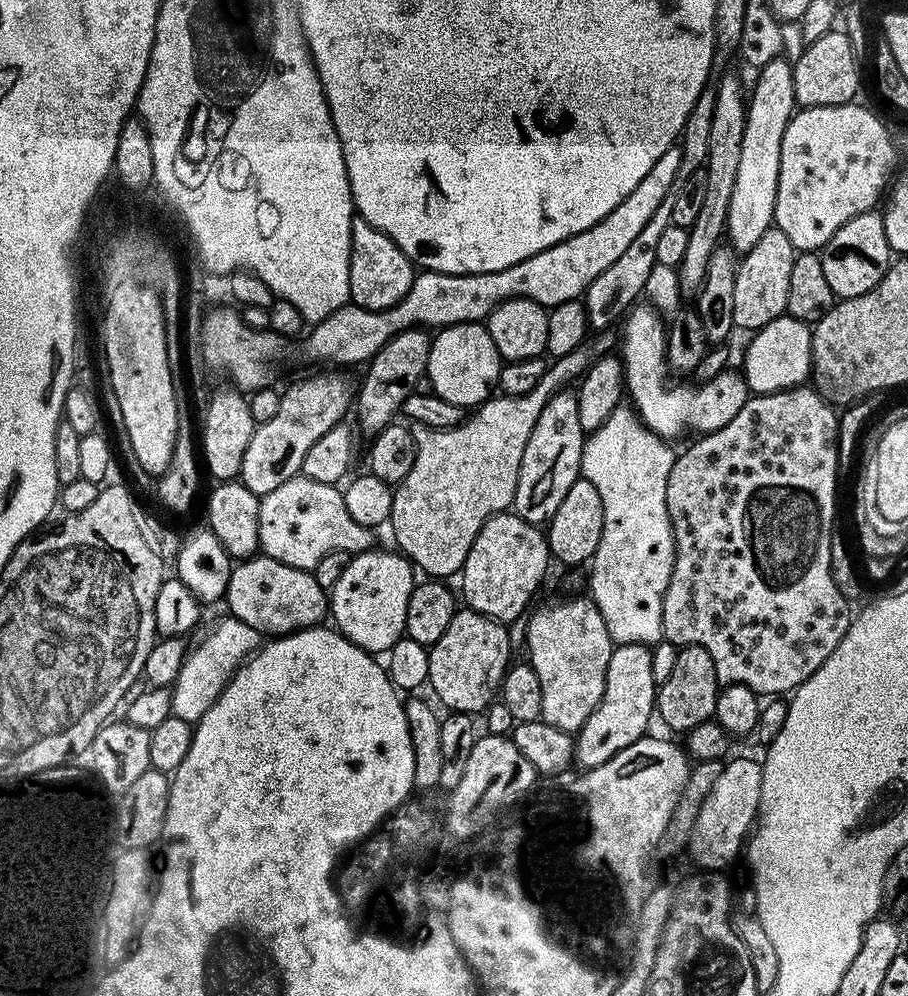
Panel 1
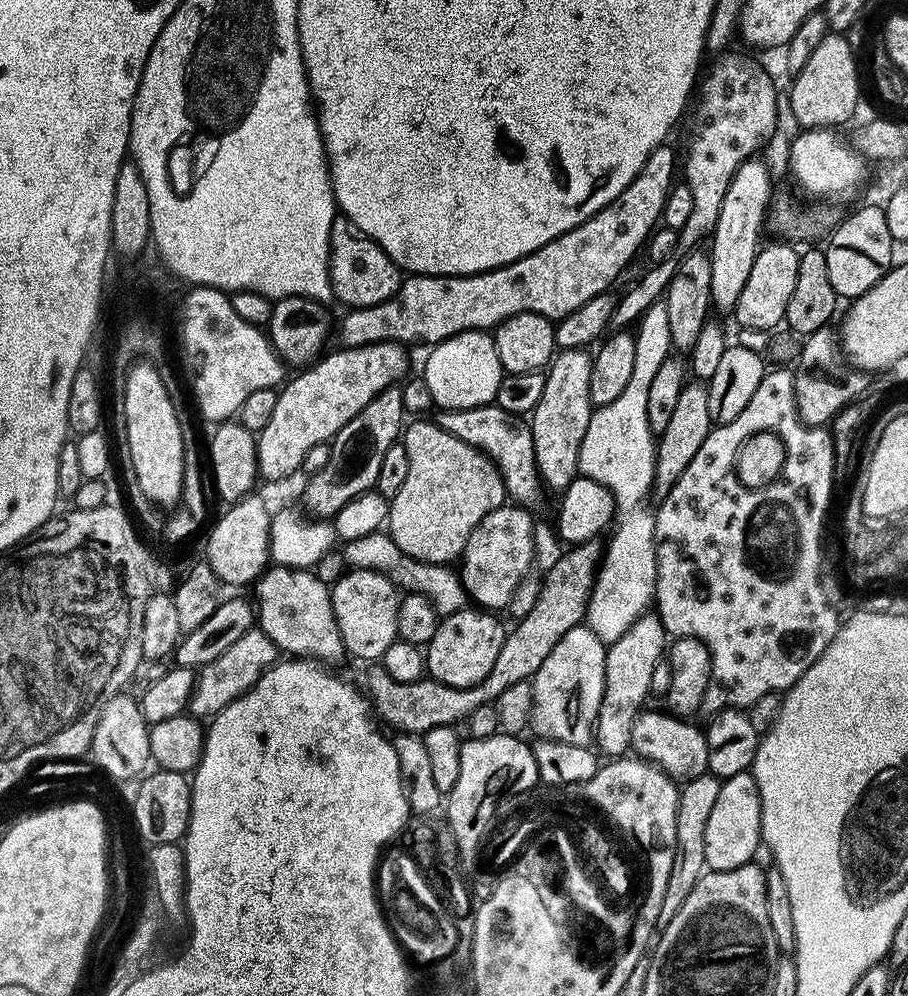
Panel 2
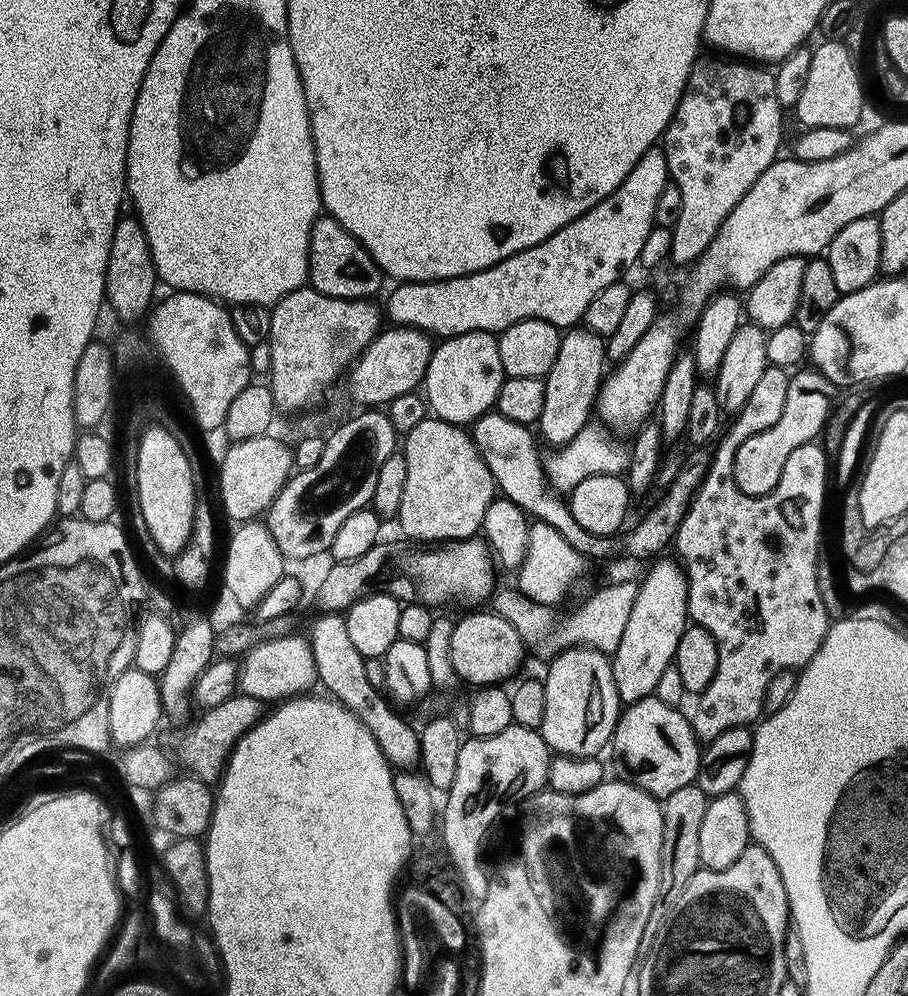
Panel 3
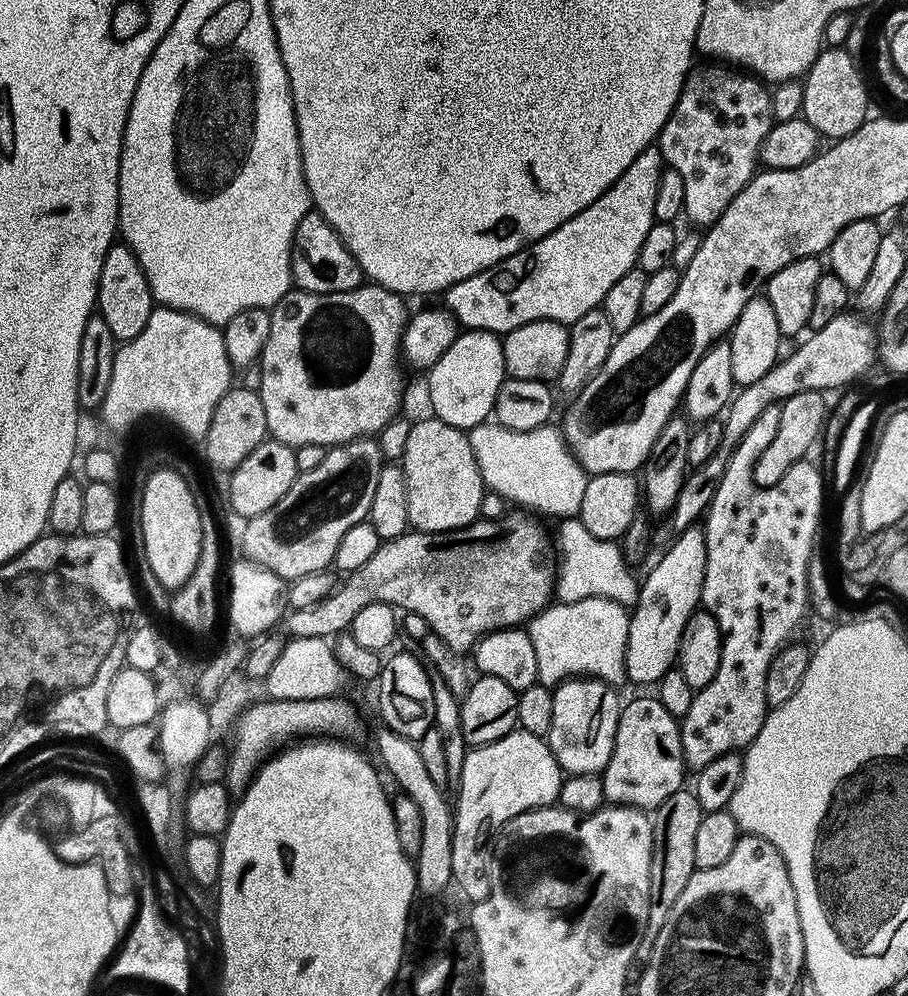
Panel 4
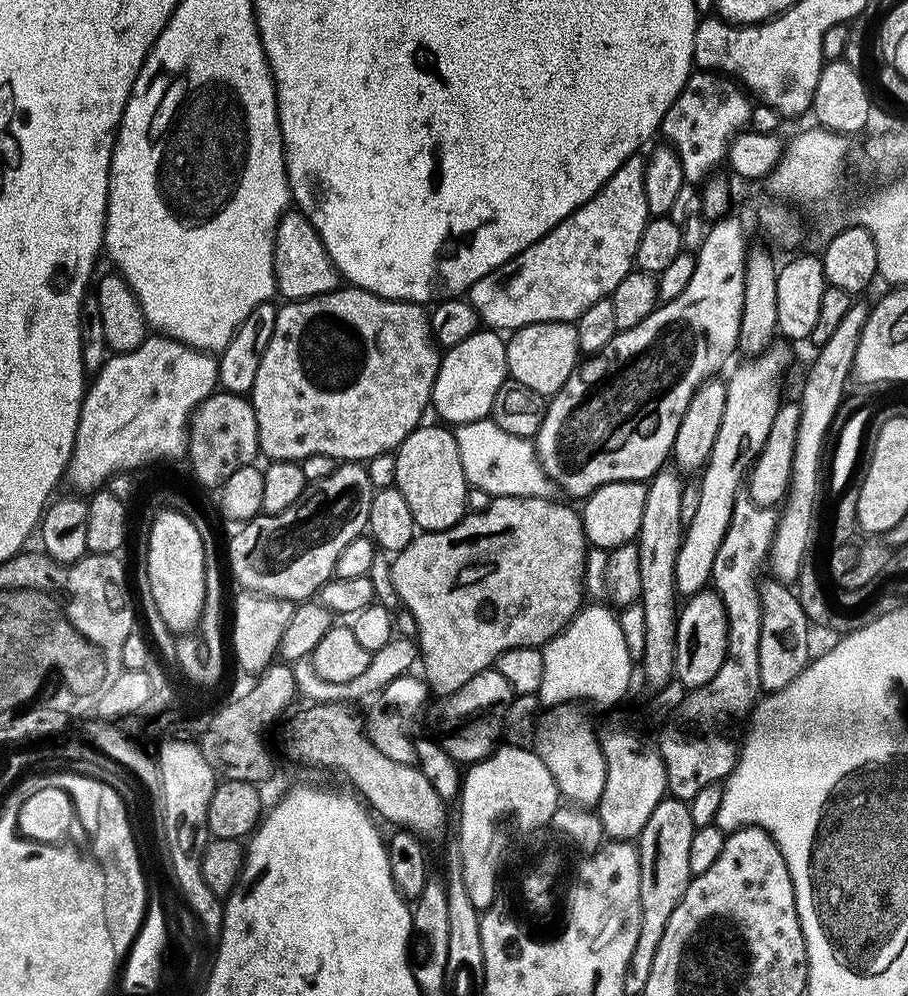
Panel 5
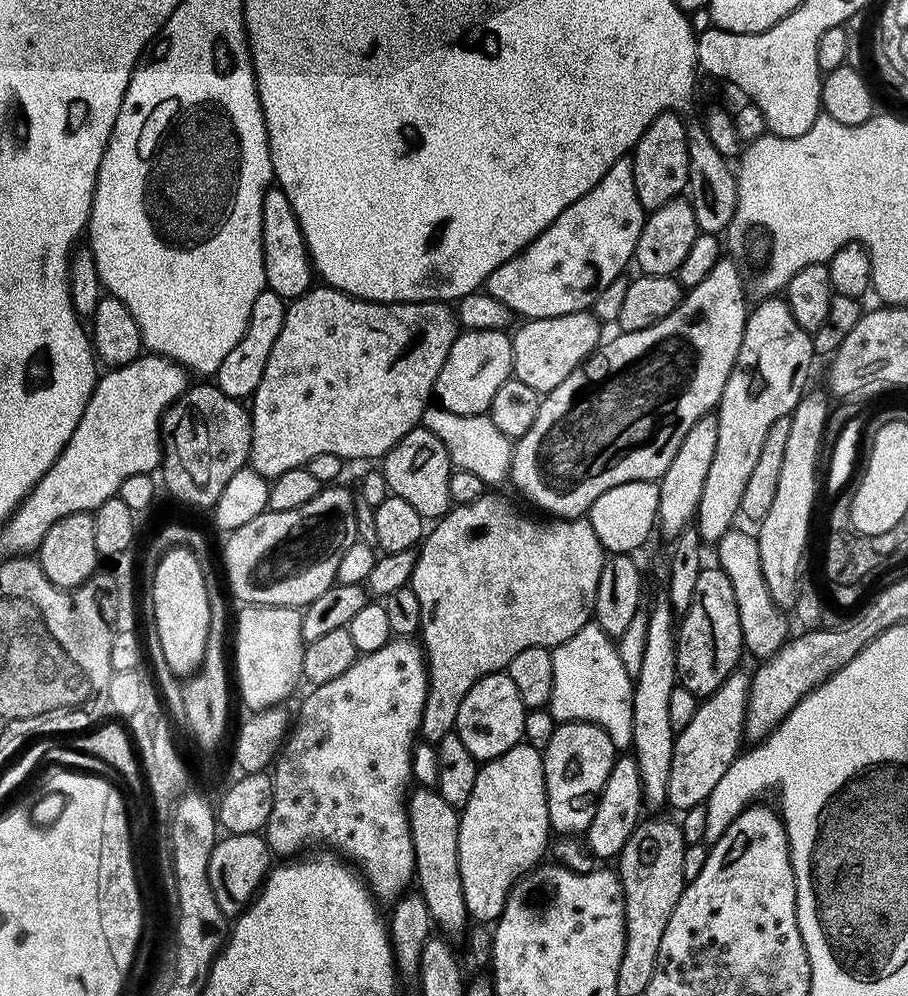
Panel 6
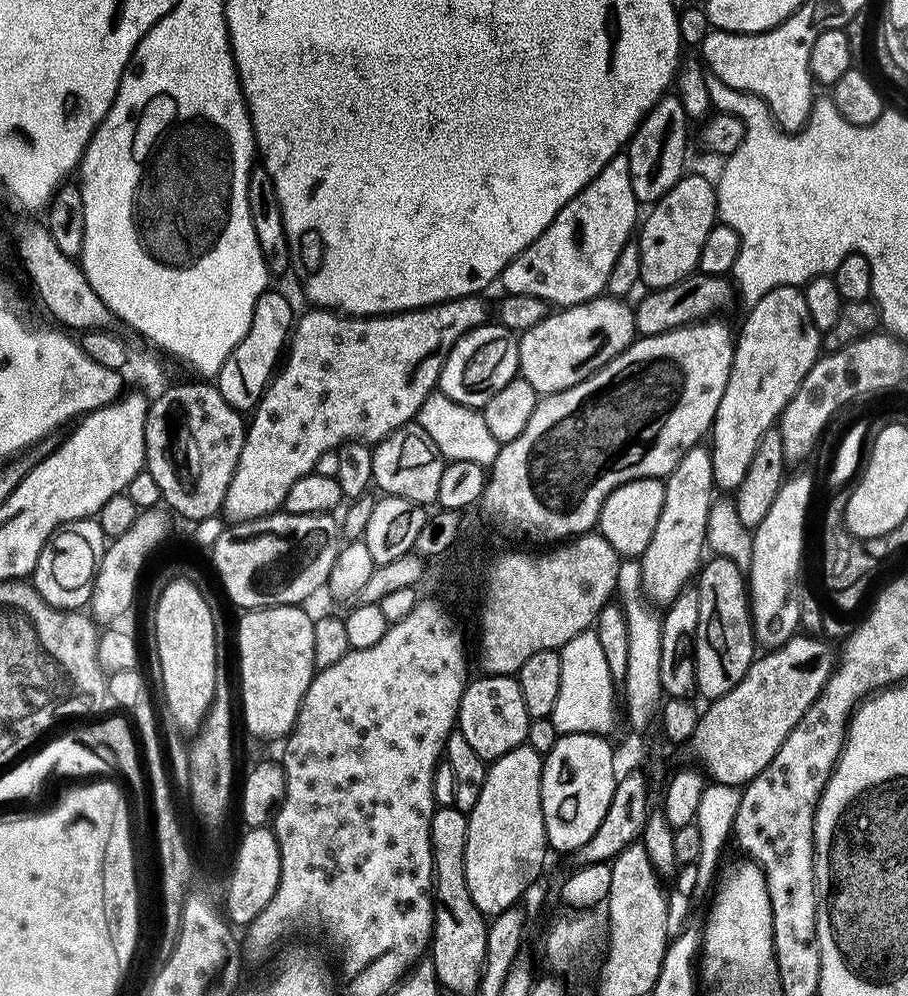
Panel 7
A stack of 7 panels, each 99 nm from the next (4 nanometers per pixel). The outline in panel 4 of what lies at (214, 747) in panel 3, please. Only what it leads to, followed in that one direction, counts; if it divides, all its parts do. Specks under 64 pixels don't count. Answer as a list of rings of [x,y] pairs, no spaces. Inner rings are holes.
[[[336,694],[314,701],[263,698],[264,700],[257,699],[248,704],[247,708],[236,717],[230,732],[232,745],[228,744],[226,748],[227,764],[222,781],[224,787],[233,797],[243,796],[260,765],[269,759],[270,753],[297,738],[335,738],[344,742],[352,738],[348,736],[358,735],[360,716],[356,713],[355,706],[350,701],[339,698],[340,696]]]

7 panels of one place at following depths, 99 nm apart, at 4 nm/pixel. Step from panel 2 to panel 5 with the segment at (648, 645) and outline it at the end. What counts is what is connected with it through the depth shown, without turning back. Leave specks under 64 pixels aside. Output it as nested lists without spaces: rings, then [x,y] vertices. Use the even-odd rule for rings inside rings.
[[[773,346],[743,362],[745,364],[732,377],[727,377],[726,414],[722,414],[722,426],[718,430],[718,438],[714,438],[714,450],[699,473],[698,510],[694,513],[694,520],[685,527],[684,541],[678,550],[676,591],[684,598],[709,587],[716,551],[728,529],[732,507],[738,499],[736,490],[739,486],[741,489],[750,465],[773,435],[774,416],[782,403],[779,384],[788,364],[787,354],[779,346]]]

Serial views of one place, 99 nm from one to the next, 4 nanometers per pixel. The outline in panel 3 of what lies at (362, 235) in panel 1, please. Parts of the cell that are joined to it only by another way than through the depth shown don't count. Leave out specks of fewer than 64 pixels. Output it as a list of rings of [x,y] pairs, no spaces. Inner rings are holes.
[[[321,214],[314,222],[308,247],[308,284],[327,296],[343,300],[366,300],[386,283],[378,262],[370,258],[366,246],[350,234],[333,216]]]

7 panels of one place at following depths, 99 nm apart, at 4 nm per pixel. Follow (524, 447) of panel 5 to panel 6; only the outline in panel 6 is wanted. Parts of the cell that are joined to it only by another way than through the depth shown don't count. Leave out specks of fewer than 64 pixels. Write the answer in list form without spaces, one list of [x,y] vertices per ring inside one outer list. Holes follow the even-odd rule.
[[[434,404],[424,409],[421,425],[443,443],[452,460],[453,467],[469,471],[484,484],[506,480],[512,465],[513,443],[500,430],[488,415],[456,415],[452,411]]]

